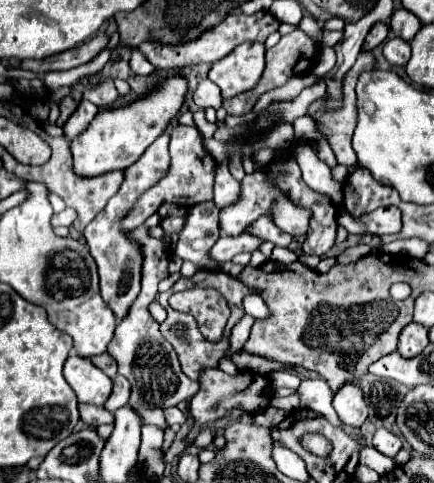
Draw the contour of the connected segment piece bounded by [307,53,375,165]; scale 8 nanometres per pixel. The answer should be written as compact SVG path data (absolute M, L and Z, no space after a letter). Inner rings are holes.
M359 53L355 65L353 65L353 67L345 73L345 77L343 77L341 107L335 109L335 111L333 111L333 109L327 109L327 107L325 107L327 95L325 95L325 97L313 101L313 103L309 105L309 111L307 111L307 115L309 115L309 117L315 121L315 125L317 125L317 131L329 141L329 145L331 145L335 157L337 157L337 163L341 163L341 165L353 165L353 163L357 161L357 155L355 155L355 151L353 151L353 147L351 147L351 137L353 137L353 131L355 131L355 125L357 125L355 83L357 83L357 77L359 77L363 71L371 71L373 67L375 67L375 57L373 57L373 53Z

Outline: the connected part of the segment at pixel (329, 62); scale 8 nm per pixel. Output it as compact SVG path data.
M321 47L319 55L317 55L317 63L313 65L311 73L317 75L317 77L325 77L335 65L335 51L333 47Z

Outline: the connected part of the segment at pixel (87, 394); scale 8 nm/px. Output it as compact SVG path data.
M71 353L65 361L63 375L75 391L79 403L103 405L105 399L111 395L111 379L101 369L97 369L89 359L83 359L75 353Z

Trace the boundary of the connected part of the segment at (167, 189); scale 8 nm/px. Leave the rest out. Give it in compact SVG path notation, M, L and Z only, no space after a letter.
M177 125L173 131L171 131L171 145L169 145L169 153L171 153L171 165L169 165L169 171L167 175L157 183L153 185L151 189L145 191L145 195L141 195L133 207L129 209L129 213L123 217L121 221L121 231L123 233L131 233L135 227L143 225L145 219L149 215L153 215L159 205L163 205L165 201L171 201L171 203L177 203L181 207L193 207L197 203L203 203L203 201L213 201L213 179L215 179L215 169L217 169L217 163L215 159L203 149L203 139L199 135L197 129L193 127L183 127L183 125Z

